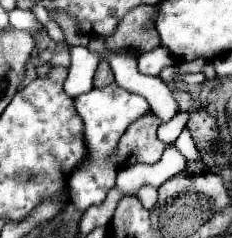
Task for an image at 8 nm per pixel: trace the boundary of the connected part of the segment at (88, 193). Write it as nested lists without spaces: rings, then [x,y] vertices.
[[[110,83],[102,89],[92,89],[84,95],[76,97],[76,109],[84,119],[84,137],[88,145],[88,159],[70,175],[68,179],[68,195],[80,213],[84,213],[92,205],[100,205],[106,199],[106,193],[114,187],[114,179],[118,169],[114,167],[114,149],[118,139],[124,135],[126,127],[142,117],[150,105],[142,95],[130,93],[116,83]]]

